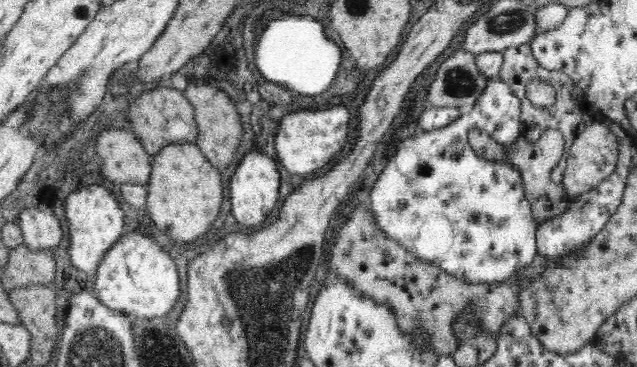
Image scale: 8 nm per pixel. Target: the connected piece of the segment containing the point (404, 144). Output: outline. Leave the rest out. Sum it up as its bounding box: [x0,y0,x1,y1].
[370,80,537,285]

